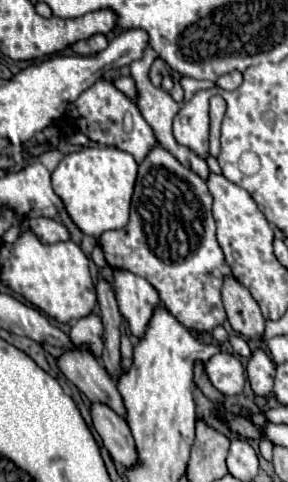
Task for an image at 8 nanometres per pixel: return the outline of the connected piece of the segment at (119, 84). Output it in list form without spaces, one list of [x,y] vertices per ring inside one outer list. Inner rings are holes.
[[[120,76],[120,78],[116,78],[114,82],[112,82],[122,94],[126,94],[130,100],[134,100],[136,98],[136,88],[134,88],[134,80],[130,78],[130,76]]]

